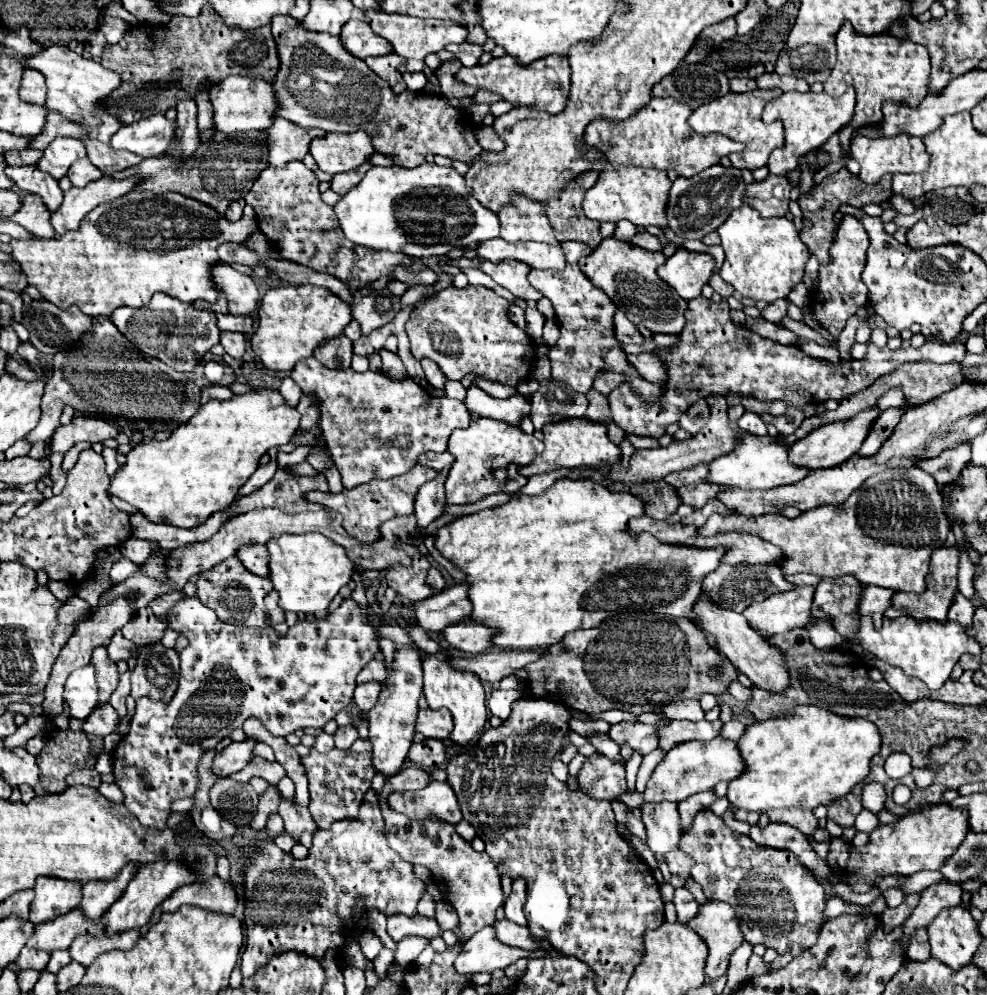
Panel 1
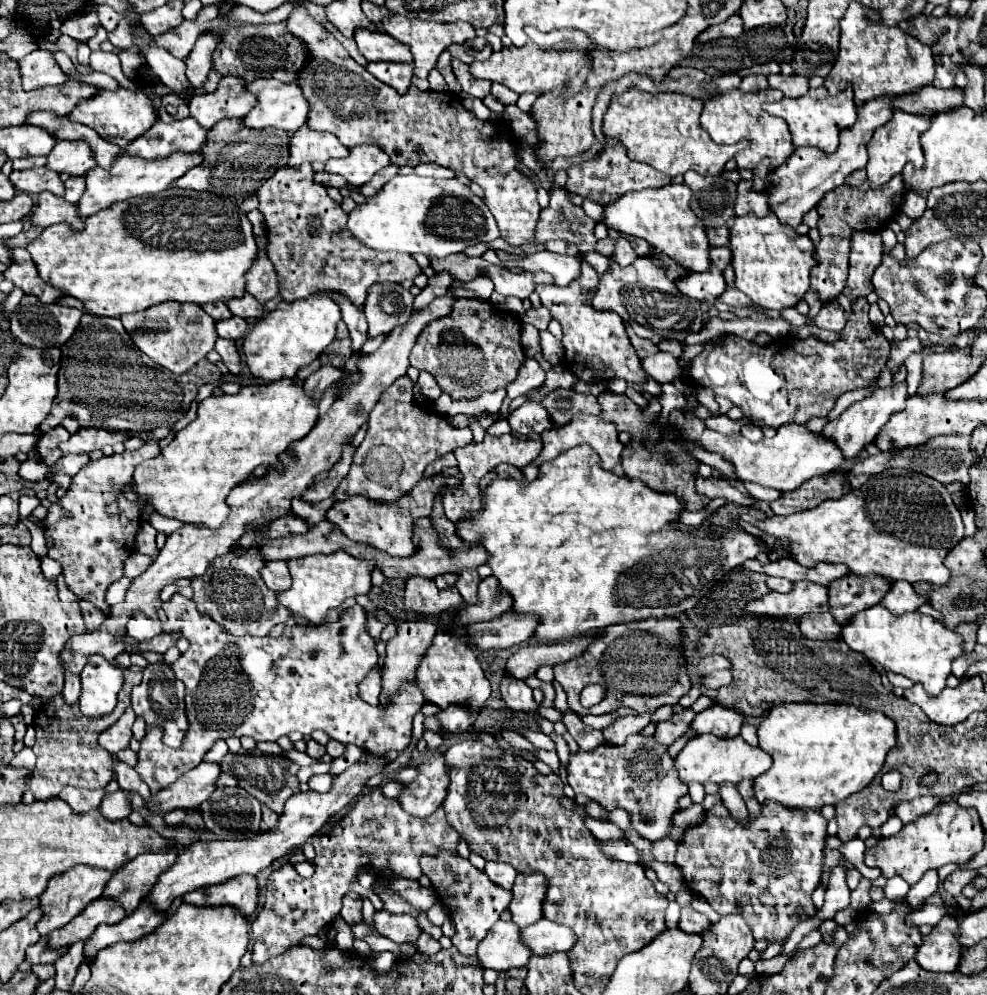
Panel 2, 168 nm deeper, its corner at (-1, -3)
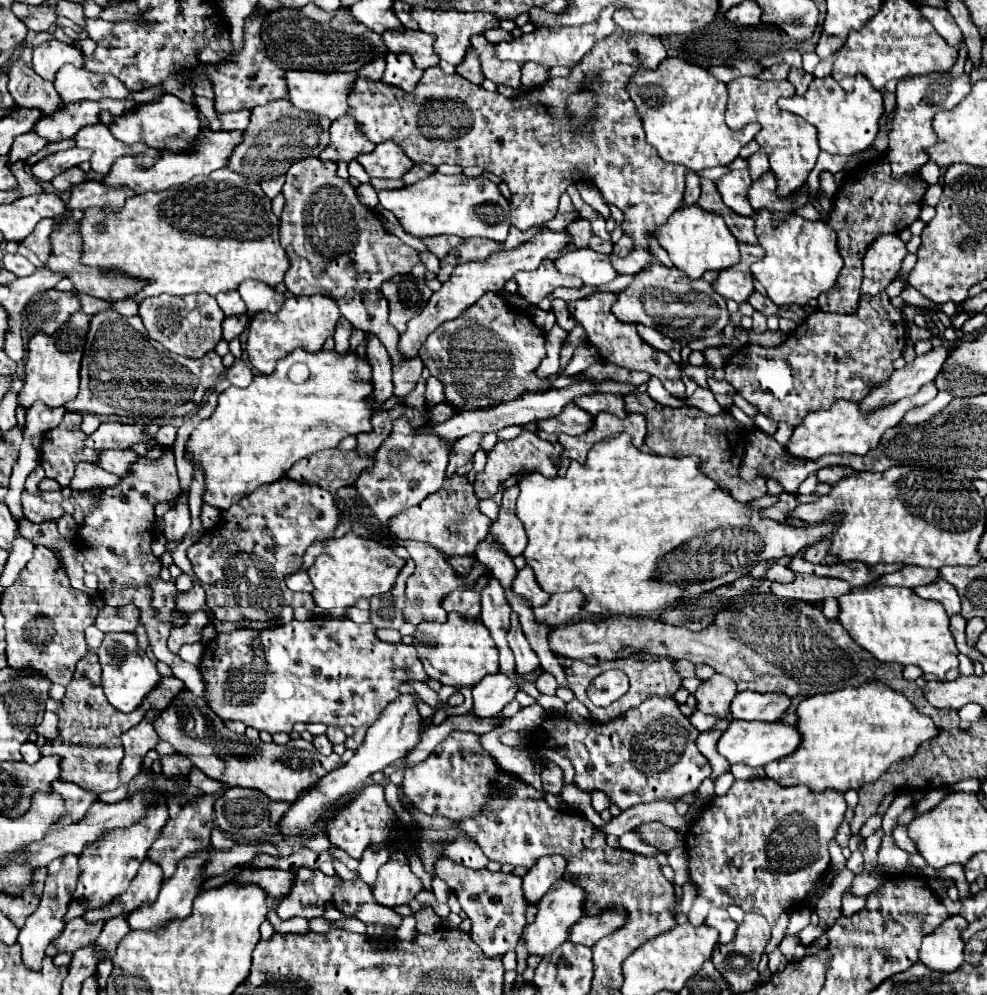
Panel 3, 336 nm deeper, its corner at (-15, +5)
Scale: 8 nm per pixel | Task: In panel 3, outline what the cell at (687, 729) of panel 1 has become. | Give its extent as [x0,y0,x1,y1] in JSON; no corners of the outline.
[731,691,791,723]

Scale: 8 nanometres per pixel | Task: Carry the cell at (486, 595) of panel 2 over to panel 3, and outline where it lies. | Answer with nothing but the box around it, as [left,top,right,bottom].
[511,567,549,607]

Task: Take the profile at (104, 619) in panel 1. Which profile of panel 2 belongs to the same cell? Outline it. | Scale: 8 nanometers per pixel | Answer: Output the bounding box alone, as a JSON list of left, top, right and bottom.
[61,291,455,673]

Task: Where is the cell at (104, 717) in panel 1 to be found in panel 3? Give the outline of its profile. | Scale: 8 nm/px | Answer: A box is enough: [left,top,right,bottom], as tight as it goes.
[121,709,159,757]

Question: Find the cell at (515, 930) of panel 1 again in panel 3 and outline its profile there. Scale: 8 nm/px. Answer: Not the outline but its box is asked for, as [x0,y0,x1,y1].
[569,915,623,947]

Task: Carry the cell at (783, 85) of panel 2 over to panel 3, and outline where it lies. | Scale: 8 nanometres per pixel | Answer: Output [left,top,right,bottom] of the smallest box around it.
[789,69,815,95]

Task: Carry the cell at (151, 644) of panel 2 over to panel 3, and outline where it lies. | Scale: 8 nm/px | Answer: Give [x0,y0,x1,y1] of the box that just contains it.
[167,629,201,653]

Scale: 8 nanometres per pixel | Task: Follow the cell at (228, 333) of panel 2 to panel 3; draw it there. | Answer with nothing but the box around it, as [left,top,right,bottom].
[223,315,249,341]

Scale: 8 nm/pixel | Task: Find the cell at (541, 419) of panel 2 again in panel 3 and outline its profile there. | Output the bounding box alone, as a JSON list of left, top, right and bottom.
[537,403,591,435]

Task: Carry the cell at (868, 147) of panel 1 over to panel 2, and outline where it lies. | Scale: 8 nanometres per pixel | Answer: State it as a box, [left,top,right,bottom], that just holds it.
[867,111,931,187]

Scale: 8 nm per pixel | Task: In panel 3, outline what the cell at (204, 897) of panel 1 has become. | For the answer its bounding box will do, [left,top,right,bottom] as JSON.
[235,867,293,897]

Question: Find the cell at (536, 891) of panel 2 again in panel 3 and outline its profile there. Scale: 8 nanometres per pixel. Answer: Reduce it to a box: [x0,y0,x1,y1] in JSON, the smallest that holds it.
[523,855,565,903]

